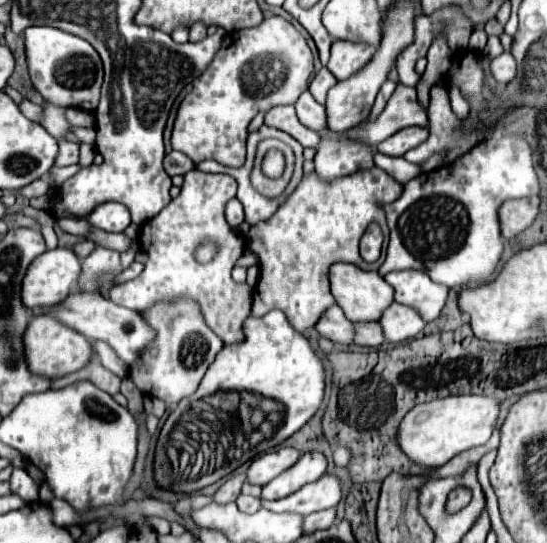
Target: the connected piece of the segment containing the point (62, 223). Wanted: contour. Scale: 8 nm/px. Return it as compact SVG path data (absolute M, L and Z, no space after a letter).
M61 217L61 219L57 219L57 223L59 223L59 227L65 231L65 233L71 233L71 235L81 235L81 237L85 237L85 221L83 219L67 219L67 217Z

